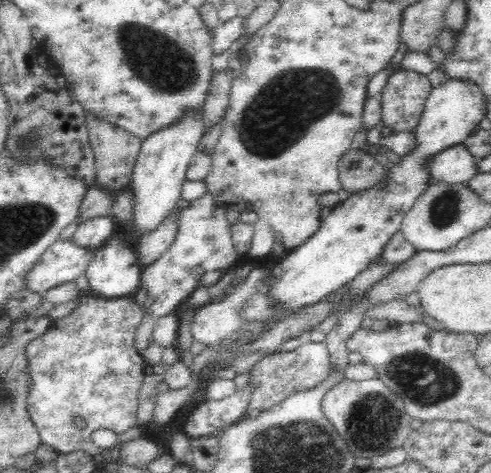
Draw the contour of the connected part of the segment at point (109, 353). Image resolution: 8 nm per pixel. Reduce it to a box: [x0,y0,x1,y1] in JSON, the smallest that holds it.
[25,293,145,456]

